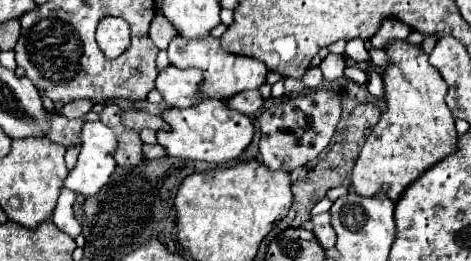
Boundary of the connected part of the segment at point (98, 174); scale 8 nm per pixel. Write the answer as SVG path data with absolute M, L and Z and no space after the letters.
M86 122L82 126L82 150L78 156L78 164L68 172L64 180L64 188L92 196L96 194L110 178L116 168L114 150L116 136L114 132L98 122Z

